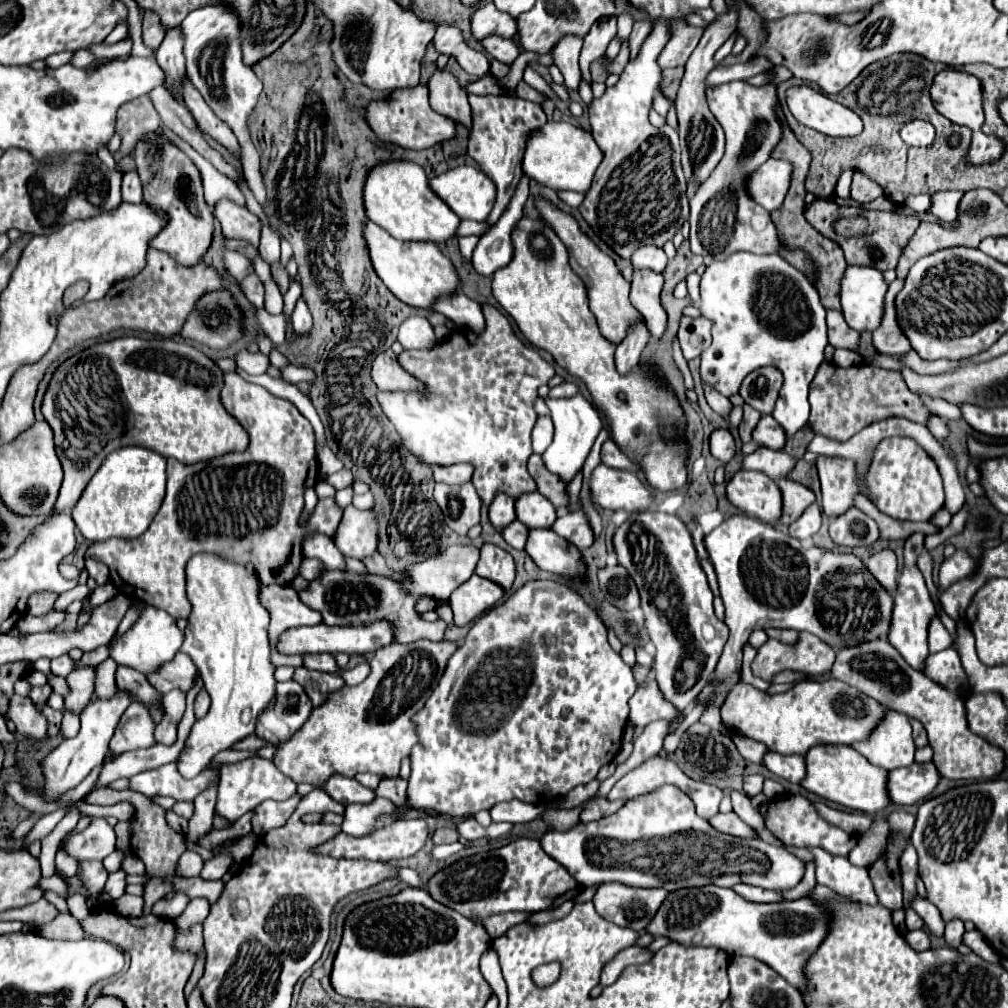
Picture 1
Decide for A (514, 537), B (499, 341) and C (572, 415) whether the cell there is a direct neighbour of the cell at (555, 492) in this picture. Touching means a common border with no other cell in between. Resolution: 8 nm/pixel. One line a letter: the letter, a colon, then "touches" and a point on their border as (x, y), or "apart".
A: apart
B: touches (529, 472)
C: touches (551, 471)

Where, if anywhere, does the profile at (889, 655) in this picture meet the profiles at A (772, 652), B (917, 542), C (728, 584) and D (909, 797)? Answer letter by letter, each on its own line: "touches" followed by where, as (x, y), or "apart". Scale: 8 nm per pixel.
A: touches (834, 660)
B: touches (901, 655)
C: touches (861, 643)
D: touches (937, 768)

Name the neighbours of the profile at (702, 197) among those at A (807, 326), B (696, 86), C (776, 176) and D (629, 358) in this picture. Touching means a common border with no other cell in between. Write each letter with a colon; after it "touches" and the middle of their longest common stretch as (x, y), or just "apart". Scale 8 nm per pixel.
A: touches (745, 250)
B: touches (723, 132)
C: touches (749, 191)
D: apart

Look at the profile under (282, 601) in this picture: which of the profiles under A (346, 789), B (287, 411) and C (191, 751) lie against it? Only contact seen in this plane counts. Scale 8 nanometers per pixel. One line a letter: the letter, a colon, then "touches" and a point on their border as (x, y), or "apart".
A: apart
B: touches (275, 584)
C: touches (269, 616)

